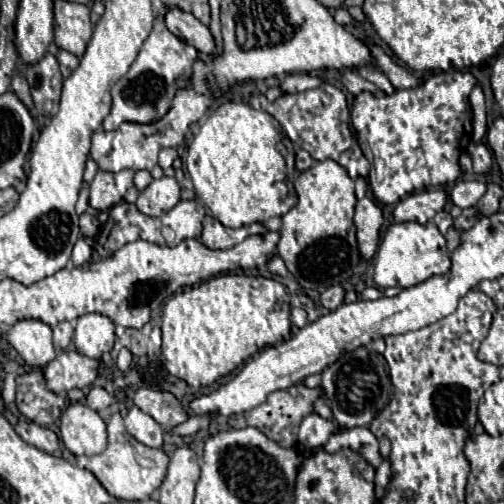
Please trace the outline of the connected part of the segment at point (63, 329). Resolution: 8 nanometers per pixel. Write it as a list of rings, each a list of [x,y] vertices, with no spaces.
[[[59,322],[53,326],[53,344],[57,350],[65,350],[73,340],[73,326],[71,322]]]

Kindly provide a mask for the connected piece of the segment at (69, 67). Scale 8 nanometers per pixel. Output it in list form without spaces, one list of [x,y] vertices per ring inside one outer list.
[[[59,50],[59,52],[57,52],[57,60],[59,60],[59,64],[61,64],[63,78],[71,76],[71,72],[73,72],[73,70],[79,66],[79,58],[77,58],[75,54],[67,52],[67,50]]]

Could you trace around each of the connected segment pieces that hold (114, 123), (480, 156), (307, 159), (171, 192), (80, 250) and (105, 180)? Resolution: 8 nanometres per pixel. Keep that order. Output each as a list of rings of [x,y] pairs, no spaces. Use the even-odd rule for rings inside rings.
[[[159,10],[153,32],[143,42],[139,56],[131,64],[129,72],[121,80],[117,80],[115,86],[111,88],[113,106],[102,124],[105,131],[114,130],[121,122],[149,124],[149,122],[157,120],[161,114],[165,114],[169,110],[175,92],[189,84],[191,64],[197,60],[197,50],[191,48],[189,44],[181,42],[179,38],[175,38],[165,28],[163,14],[165,14],[165,10]]]
[[[471,144],[469,146],[469,154],[473,158],[473,170],[475,174],[483,174],[491,168],[493,164],[493,154],[485,144]]]
[[[299,150],[297,152],[297,156],[295,156],[295,168],[297,168],[297,172],[303,172],[303,170],[311,168],[313,164],[315,164],[315,160],[309,156],[307,150]]]
[[[159,178],[153,180],[137,198],[139,212],[147,216],[163,216],[181,200],[181,188],[175,178]]]
[[[83,238],[77,240],[77,244],[75,244],[75,248],[73,248],[71,262],[73,262],[75,266],[81,266],[81,264],[85,264],[89,258],[91,258],[91,246],[89,246]]]
[[[99,170],[95,174],[95,180],[89,186],[89,204],[95,210],[109,210],[111,206],[115,206],[121,200],[123,198],[121,198],[121,194],[119,194],[119,190],[115,186],[113,174]]]

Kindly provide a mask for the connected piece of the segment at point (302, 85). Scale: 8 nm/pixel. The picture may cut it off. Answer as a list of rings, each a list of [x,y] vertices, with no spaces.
[[[287,74],[285,80],[281,82],[281,90],[295,94],[295,92],[317,88],[319,84],[323,84],[323,80],[319,76],[311,76],[311,74]]]

